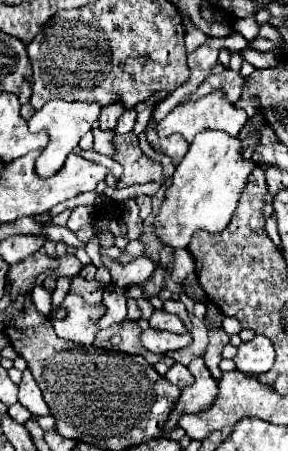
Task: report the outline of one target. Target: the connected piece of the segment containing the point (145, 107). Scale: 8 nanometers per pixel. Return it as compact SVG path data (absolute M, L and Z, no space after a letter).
M157 91L157 93L153 93L149 99L141 101L139 105L135 105L135 111L137 111L137 123L135 123L135 129L133 129L133 133L135 133L135 135L139 135L139 133L147 127L147 123L149 123L149 119L151 119L153 109L155 109L155 107L157 107L157 103L159 103L159 101L163 101L165 97L167 97L167 93L165 93L165 91Z

